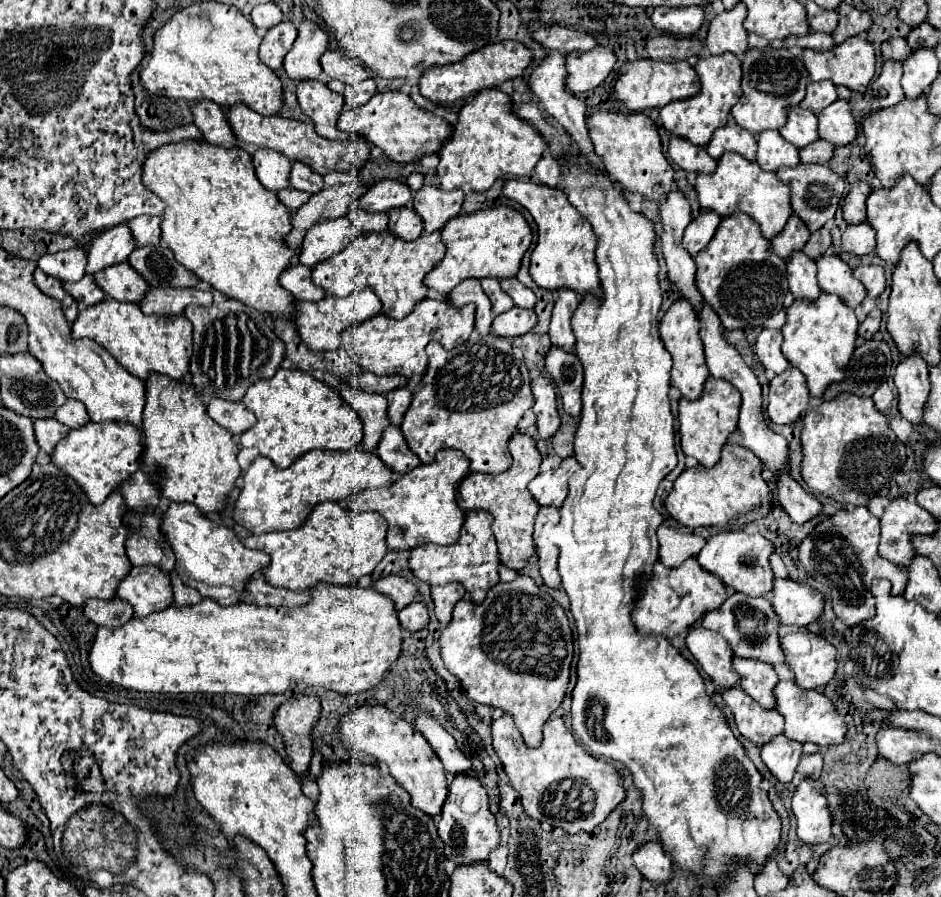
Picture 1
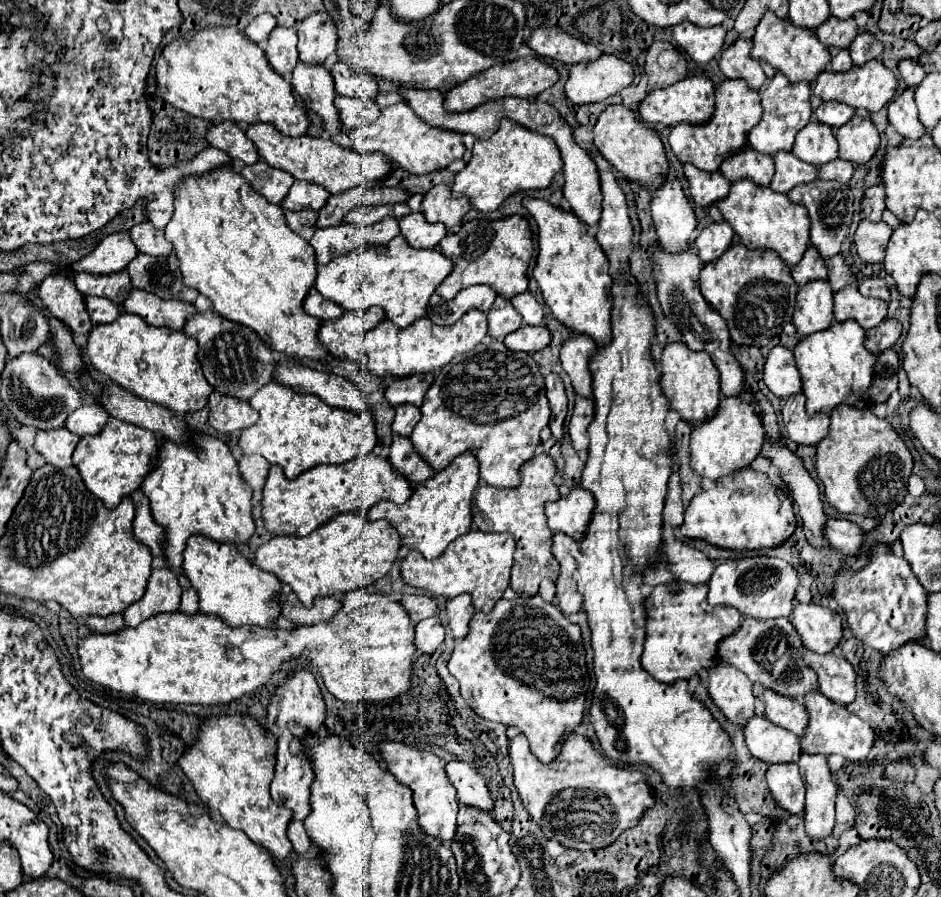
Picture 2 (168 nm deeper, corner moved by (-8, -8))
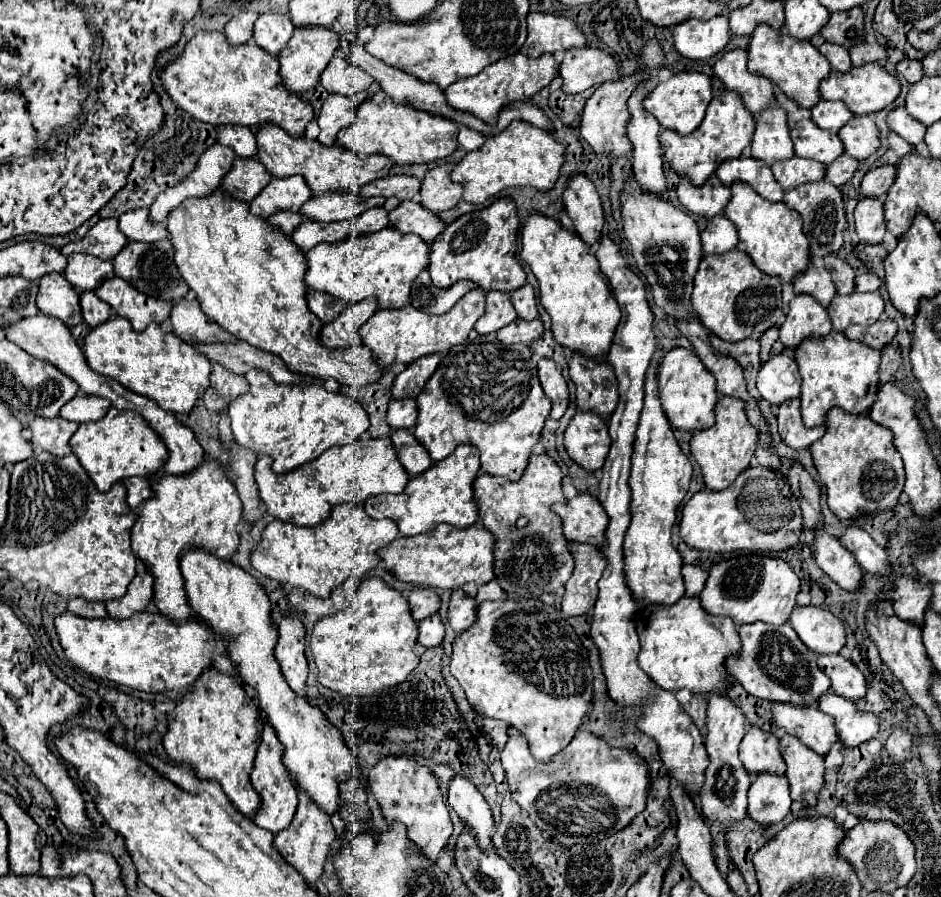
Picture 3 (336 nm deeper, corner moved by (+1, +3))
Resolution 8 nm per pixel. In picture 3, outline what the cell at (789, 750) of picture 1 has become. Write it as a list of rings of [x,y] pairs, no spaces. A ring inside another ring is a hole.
[[[763,772],[749,788],[749,808],[747,814],[759,824],[775,824],[789,814],[791,808],[789,780],[783,776],[773,776]]]

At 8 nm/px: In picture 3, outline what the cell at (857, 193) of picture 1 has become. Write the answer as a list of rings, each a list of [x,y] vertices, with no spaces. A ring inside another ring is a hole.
[[[879,166],[879,168],[871,168],[863,180],[861,180],[861,198],[877,198],[883,196],[891,182],[895,178],[895,166]]]

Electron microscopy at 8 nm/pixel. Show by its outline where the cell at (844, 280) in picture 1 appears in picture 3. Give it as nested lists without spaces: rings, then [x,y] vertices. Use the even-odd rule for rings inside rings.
[[[879,292],[867,294],[835,294],[831,300],[831,308],[827,308],[833,330],[843,332],[849,324],[873,324],[883,314],[883,298]]]

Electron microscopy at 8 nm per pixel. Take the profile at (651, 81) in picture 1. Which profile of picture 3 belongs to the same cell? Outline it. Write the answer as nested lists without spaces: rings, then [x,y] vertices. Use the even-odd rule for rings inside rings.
[[[677,72],[669,80],[657,84],[657,88],[643,100],[647,112],[651,112],[663,128],[673,128],[679,134],[691,134],[705,118],[705,110],[713,98],[709,76],[701,72]]]

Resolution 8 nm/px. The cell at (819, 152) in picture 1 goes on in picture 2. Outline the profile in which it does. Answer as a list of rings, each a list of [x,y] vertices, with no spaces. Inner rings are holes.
[[[836,159],[832,163],[826,163],[824,167],[820,167],[820,179],[824,181],[840,181],[840,183],[848,183],[854,175],[854,165],[842,159]]]

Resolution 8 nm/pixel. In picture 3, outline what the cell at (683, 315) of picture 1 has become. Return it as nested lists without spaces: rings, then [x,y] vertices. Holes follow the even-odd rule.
[[[671,348],[659,362],[659,392],[665,414],[675,430],[693,432],[699,428],[709,428],[713,424],[713,408],[717,402],[715,376],[703,366],[703,362],[687,348]]]

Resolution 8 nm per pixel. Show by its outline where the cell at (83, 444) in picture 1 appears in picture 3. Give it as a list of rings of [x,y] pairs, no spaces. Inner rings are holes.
[[[109,408],[109,412],[97,422],[79,424],[71,438],[71,450],[99,488],[107,492],[115,482],[129,476],[149,476],[163,468],[167,462],[167,448],[159,434],[135,412]]]

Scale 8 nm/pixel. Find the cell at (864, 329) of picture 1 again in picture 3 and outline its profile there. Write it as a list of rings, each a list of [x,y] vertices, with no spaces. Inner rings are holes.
[[[889,318],[887,320],[877,320],[875,324],[869,324],[869,326],[853,324],[851,328],[845,330],[845,334],[853,340],[859,340],[859,342],[879,350],[893,340],[893,336],[897,334],[897,324]]]

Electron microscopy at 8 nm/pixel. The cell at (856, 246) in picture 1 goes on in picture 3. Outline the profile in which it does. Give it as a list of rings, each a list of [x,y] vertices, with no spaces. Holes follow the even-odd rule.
[[[875,198],[859,200],[855,208],[855,232],[865,244],[881,244],[887,232],[883,218],[883,202]]]

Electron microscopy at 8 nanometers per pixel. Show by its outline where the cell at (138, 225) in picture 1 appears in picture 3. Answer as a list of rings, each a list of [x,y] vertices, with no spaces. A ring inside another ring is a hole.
[[[137,208],[119,216],[119,228],[135,242],[157,242],[169,236],[163,222],[149,220],[149,208]]]

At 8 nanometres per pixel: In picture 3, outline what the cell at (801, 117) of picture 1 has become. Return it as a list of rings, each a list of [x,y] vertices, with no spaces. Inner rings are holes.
[[[799,120],[791,128],[791,140],[795,144],[795,154],[801,158],[811,158],[823,164],[831,164],[843,154],[843,144],[837,134],[823,132],[813,120]]]

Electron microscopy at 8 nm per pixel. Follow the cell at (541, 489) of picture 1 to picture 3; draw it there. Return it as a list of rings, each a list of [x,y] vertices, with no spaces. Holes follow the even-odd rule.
[[[581,492],[565,504],[553,504],[551,510],[561,518],[563,536],[567,540],[601,546],[607,514],[595,496]]]

